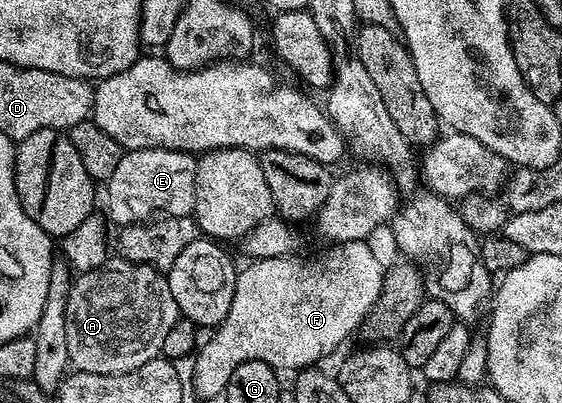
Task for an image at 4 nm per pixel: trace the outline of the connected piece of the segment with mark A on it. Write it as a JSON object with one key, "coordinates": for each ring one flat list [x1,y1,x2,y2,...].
{"coordinates":[[122,257,108,258,99,268,80,274,71,284,65,321,65,333,69,337,69,364,84,375,129,373,151,359,160,358,165,336,179,318,179,306,177,301,173,301,173,293,169,293,166,274,149,265,130,263]]}

